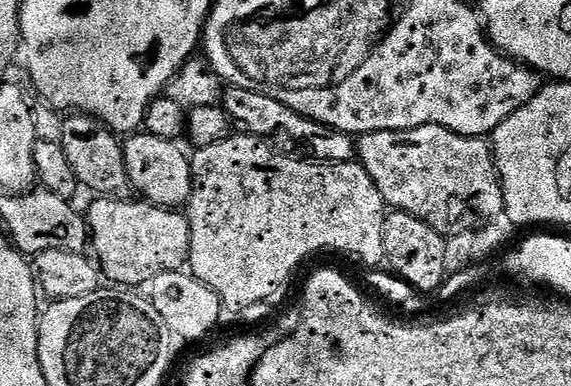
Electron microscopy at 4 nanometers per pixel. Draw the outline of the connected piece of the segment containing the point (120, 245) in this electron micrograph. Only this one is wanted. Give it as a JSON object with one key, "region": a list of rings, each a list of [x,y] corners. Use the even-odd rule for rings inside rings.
{"region":[[[129,200],[102,201],[105,203],[101,202],[96,207],[97,215],[91,218],[103,274],[105,269],[111,281],[141,288],[157,274],[169,274],[172,270],[182,269],[189,261],[189,241],[193,236],[188,217],[176,209],[154,206],[145,200],[125,201]]]}

